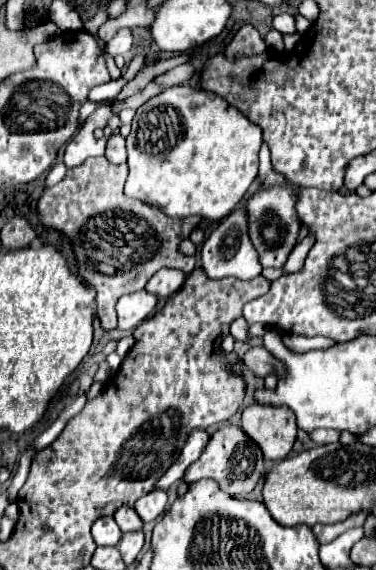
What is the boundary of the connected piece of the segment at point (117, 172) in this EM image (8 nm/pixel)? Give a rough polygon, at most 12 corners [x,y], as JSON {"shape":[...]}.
{"shape":[[91,157],[43,191],[41,223],[63,231],[97,317],[163,267],[201,221],[127,199],[127,165]]}

